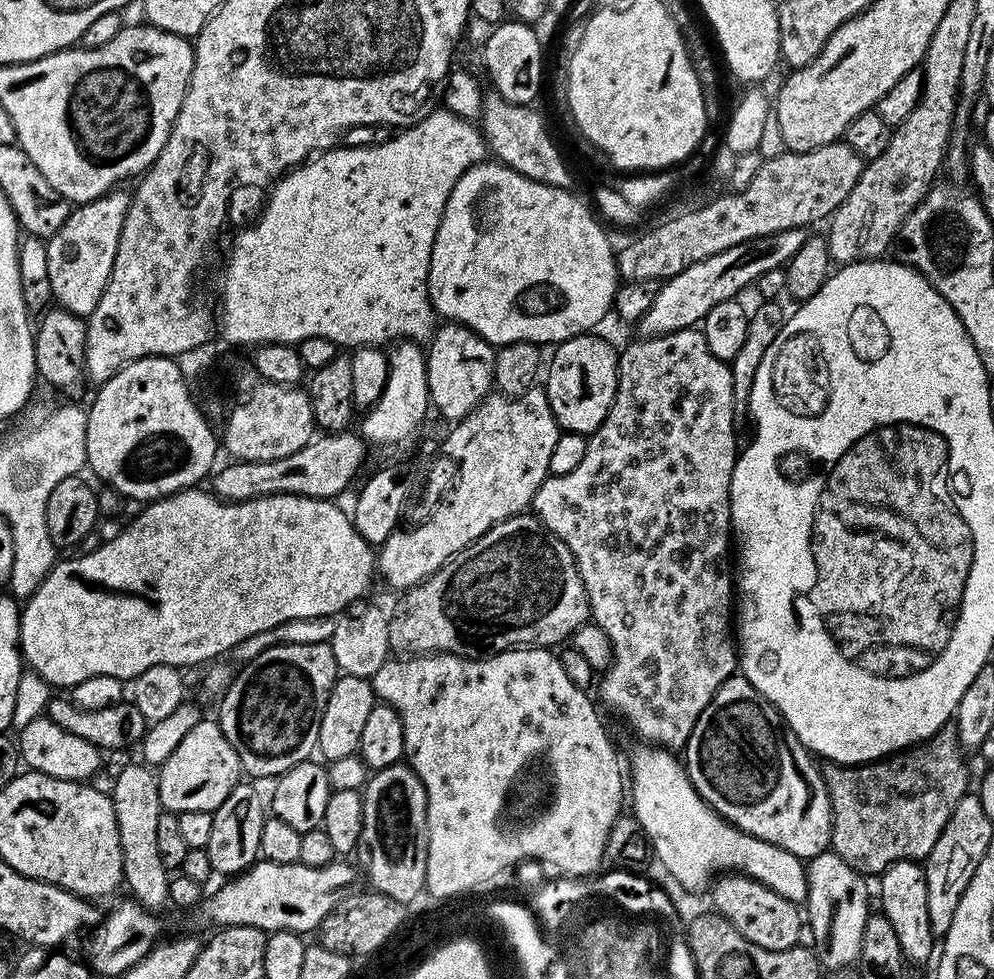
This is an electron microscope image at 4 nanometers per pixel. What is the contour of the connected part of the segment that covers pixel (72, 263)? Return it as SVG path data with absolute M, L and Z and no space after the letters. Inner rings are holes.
M113 190L102 198L91 200L73 207L72 213L66 218L62 230L54 234L46 242L46 266L50 269L50 290L52 299L65 312L73 312L76 316L86 318L98 306L102 294L106 290L106 282L110 278L110 270L114 270L114 254L118 254L118 238L122 234L122 222L126 210L132 201L132 192Z

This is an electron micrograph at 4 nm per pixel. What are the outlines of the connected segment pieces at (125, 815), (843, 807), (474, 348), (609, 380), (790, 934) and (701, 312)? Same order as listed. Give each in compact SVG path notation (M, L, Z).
M133 762L126 766L111 781L110 795L114 806L114 818L118 822L118 838L122 846L122 866L124 867L124 884L129 888L131 899L149 910L160 910L168 904L168 882L170 869L162 866L162 858L158 854L158 818L161 814L160 795L158 794L158 776L149 765Z
M945 726L928 740L870 764L825 763L822 771L832 807L831 851L868 878L879 877L894 862L927 860L954 806L969 795L964 756L955 727Z
M444 322L433 331L426 348L428 361L428 398L448 422L463 420L493 391L496 348L465 324Z
M597 334L575 336L555 345L552 361L547 361L546 391L550 410L565 432L591 434L602 426L610 406L614 402L616 383L620 373L620 358L617 349L612 349L608 340Z
M724 874L711 885L711 907L728 921L750 942L766 950L786 950L797 947L798 934L802 931L802 912L782 894L770 890L757 880L739 874Z
M808 228L782 230L778 234L744 241L704 261L687 266L686 270L664 280L657 287L656 296L650 302L650 310L646 310L646 314L642 314L642 318L638 321L639 335L644 338L664 336L667 332L697 327L704 316L710 314L714 306L718 306L718 302L739 297L741 295L739 292L743 288L751 289L757 278L766 274L766 270L787 266L790 258L798 254L798 250L808 240L809 235Z

